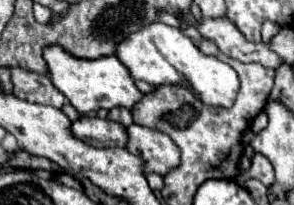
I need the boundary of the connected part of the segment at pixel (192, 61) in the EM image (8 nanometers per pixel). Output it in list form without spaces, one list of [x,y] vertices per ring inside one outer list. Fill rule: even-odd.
[[[160,21],[150,23],[150,27],[142,27],[142,31],[136,31],[134,35],[126,35],[126,39],[120,41],[116,47],[116,57],[122,61],[122,65],[130,71],[134,79],[142,79],[156,87],[162,83],[184,85],[208,105],[230,107],[240,89],[240,79],[230,65],[222,63],[216,57],[200,53],[198,47],[186,35]]]

